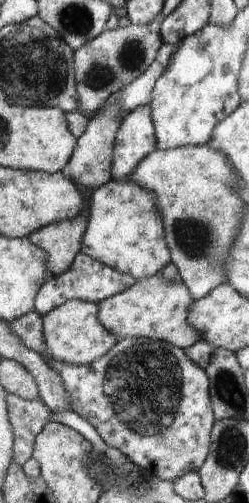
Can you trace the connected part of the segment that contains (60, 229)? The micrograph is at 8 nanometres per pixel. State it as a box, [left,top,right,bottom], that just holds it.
[27,207,88,277]

